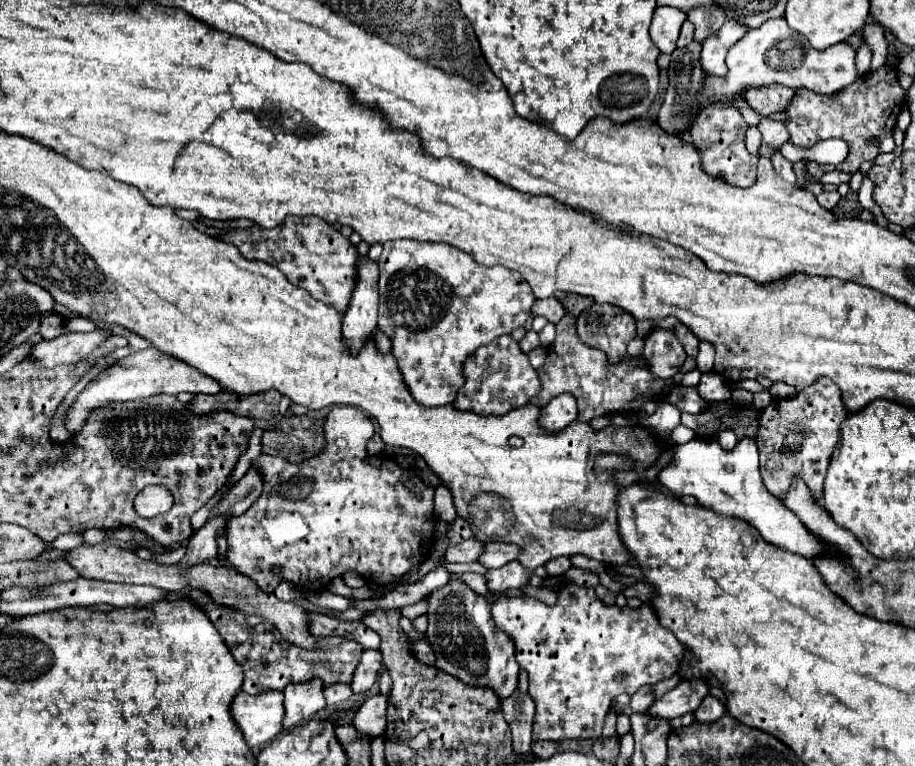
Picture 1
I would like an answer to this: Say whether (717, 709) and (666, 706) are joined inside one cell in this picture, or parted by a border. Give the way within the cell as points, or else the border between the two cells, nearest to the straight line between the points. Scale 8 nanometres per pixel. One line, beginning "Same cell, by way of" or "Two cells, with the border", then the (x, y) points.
Two cells, with the border (694, 713), (701, 706), (702, 700), (709, 694)

